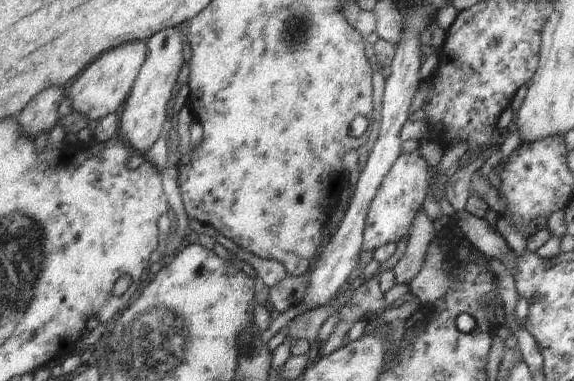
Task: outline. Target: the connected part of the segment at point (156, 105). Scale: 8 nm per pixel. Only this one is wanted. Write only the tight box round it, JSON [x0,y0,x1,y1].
[119,26,189,158]

